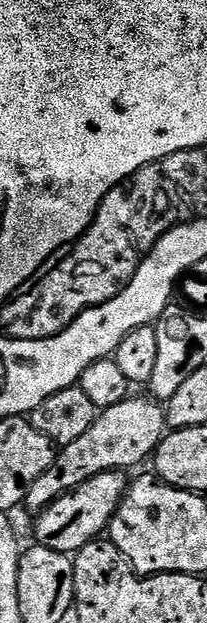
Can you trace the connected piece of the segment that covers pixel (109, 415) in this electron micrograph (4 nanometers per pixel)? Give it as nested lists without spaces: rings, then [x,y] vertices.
[[[135,395],[133,398],[120,402],[120,406],[101,409],[92,422],[92,430],[87,430],[76,442],[65,445],[58,453],[58,461],[48,471],[40,474],[26,495],[25,507],[31,508],[34,514],[42,511],[56,498],[65,492],[73,492],[88,478],[96,478],[96,474],[131,470],[141,460],[149,461],[158,444],[168,429],[166,413],[163,405],[153,398]]]

